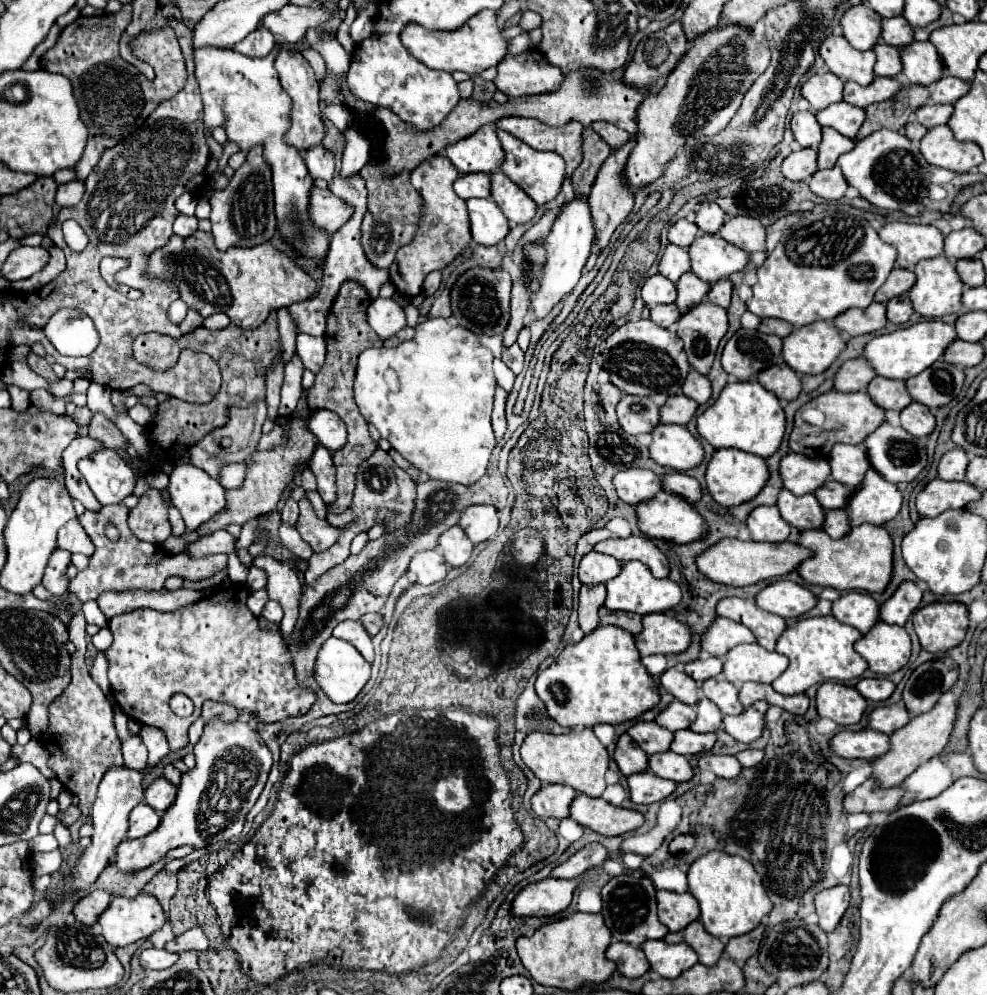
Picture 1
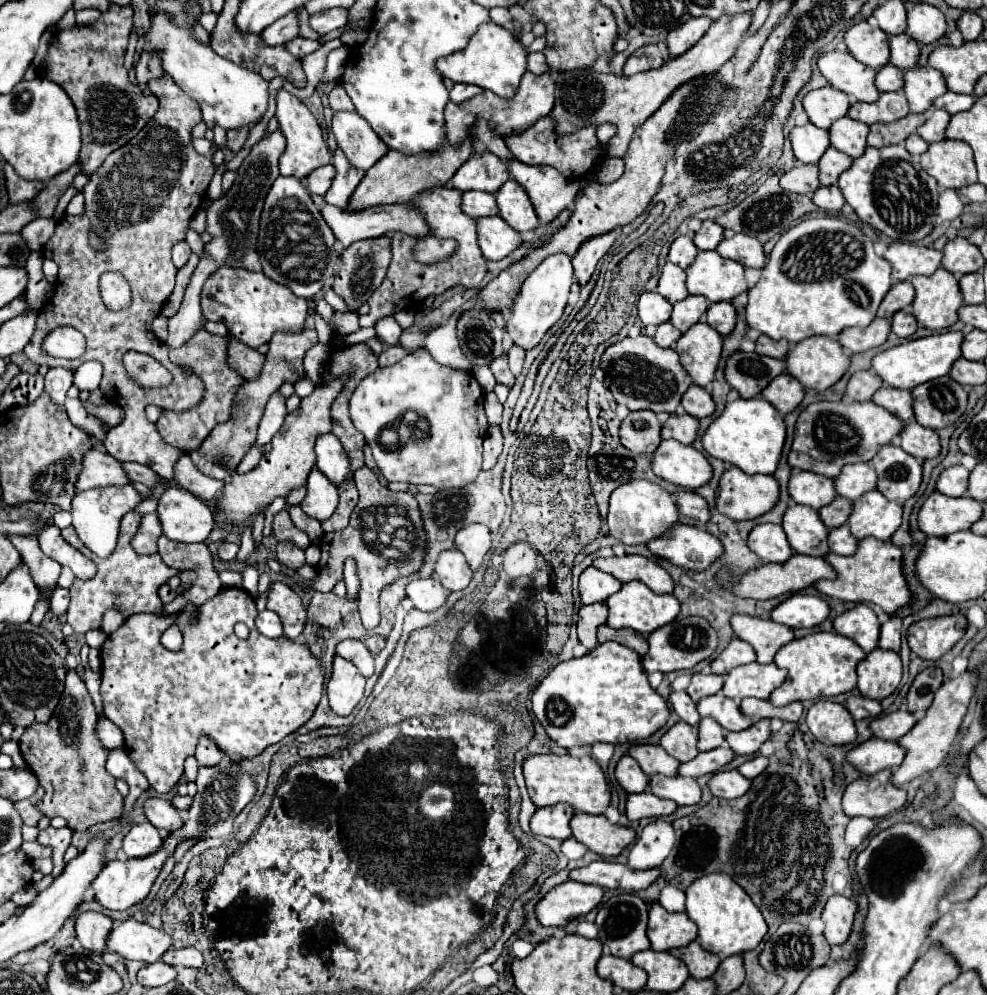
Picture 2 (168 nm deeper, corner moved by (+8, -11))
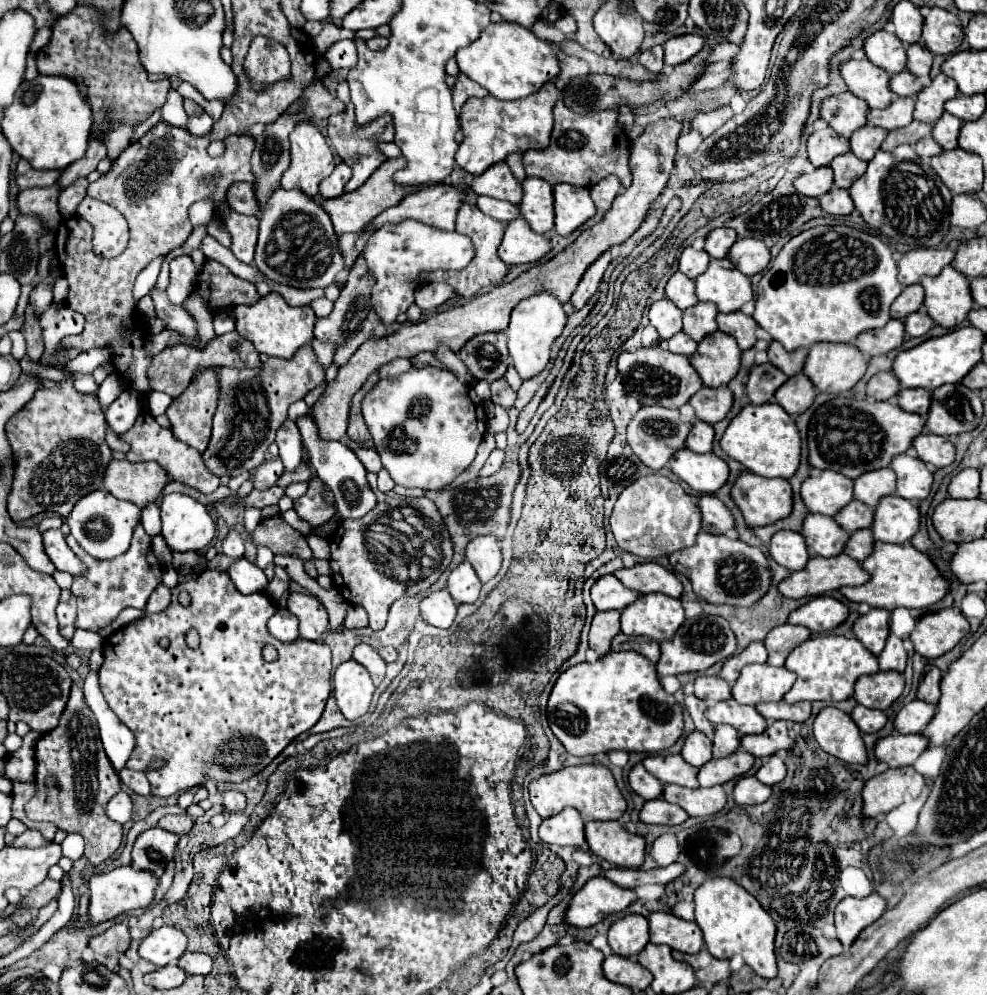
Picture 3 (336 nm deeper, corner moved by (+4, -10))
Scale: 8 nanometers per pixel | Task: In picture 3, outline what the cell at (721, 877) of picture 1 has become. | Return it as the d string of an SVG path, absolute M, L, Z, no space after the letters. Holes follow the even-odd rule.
M710 878L698 886L694 894L696 904L696 924L702 928L708 952L714 958L732 958L740 954L744 962L760 976L776 976L776 956L774 956L774 934L776 924L766 914L766 910L730 878Z

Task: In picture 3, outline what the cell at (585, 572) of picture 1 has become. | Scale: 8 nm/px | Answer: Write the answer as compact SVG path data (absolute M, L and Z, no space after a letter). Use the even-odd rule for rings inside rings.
M612 574L600 576L590 588L590 596L598 610L622 610L636 600L636 594Z

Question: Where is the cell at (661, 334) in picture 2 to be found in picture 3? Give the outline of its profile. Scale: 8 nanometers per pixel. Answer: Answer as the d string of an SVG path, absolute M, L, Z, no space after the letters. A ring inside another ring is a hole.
M678 332L674 334L672 338L666 340L666 348L674 354L684 354L684 356L690 356L694 350L696 350L696 340L692 340L688 334L684 332Z

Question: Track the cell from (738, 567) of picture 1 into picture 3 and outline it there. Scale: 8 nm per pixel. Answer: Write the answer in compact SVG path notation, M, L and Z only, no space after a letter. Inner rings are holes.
M846 554L834 558L814 556L806 568L792 572L778 584L778 592L786 598L812 598L842 586L858 586L868 580L868 574L856 560Z

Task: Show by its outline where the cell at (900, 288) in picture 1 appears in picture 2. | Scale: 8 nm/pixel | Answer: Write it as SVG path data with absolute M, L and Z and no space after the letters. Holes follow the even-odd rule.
M908 281L896 283L896 285L888 291L886 299L882 301L882 305L880 305L880 309L878 309L878 317L890 319L894 313L898 313L898 311L910 307L912 301L914 301L914 287L912 287Z

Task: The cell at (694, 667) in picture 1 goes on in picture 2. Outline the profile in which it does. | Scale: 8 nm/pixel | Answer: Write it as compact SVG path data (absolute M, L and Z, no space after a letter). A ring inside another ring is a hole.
M708 671L694 673L686 691L694 701L700 701L702 697L716 695L722 689L722 683L724 683L722 675L714 675L714 673L708 673Z

